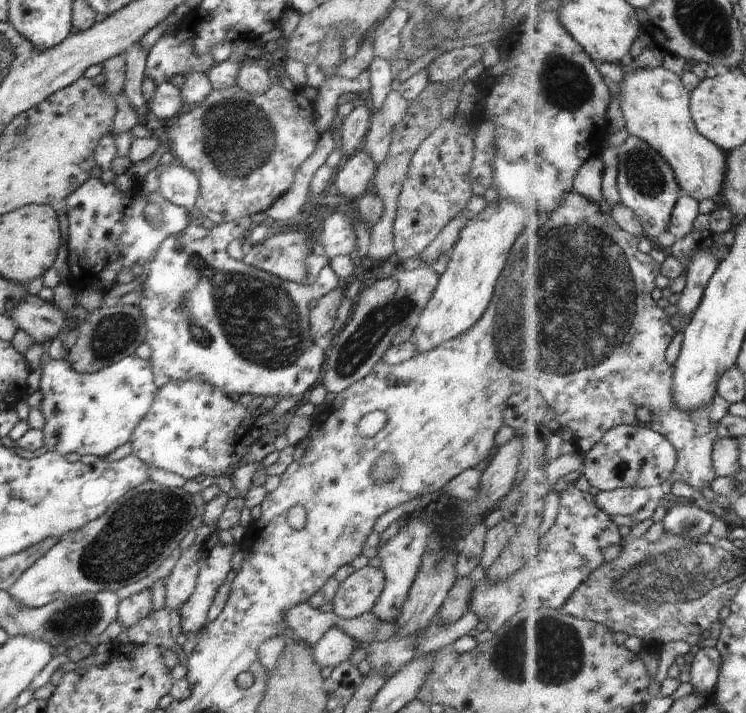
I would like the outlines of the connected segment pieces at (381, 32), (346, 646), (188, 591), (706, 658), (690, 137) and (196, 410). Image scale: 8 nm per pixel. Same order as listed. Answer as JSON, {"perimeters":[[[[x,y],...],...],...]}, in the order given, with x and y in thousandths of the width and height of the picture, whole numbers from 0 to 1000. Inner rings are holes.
{"perimeters":[[[[525,11],[519,24],[507,34],[507,42],[499,50],[499,73],[503,81],[523,86],[538,67],[538,48],[550,25],[550,20],[538,13]]],[[[450,875],[437,884],[437,889],[417,909],[418,923],[429,937],[445,934],[446,937],[465,928],[477,906],[485,906],[472,896],[458,881]]],[[[257,763],[241,780],[228,808],[223,811],[223,847],[235,864],[241,850],[252,844],[260,825],[265,822],[267,790],[271,780],[271,766]]],[[[940,906],[926,938],[929,950],[926,957],[933,962],[934,971],[938,973],[952,971],[954,978],[958,975],[965,942],[968,942],[968,931],[971,931],[971,923],[961,907],[945,909]]],[[[842,84],[831,93],[836,104],[831,115],[834,157],[843,187],[877,205],[903,233],[916,268],[940,283],[950,279],[964,283],[975,252],[977,217],[938,187],[926,151],[929,129],[914,107],[889,91],[878,97],[847,95]]],[[[231,533],[212,546],[201,578],[196,578],[193,589],[180,600],[172,617],[177,630],[174,638],[200,655],[233,662],[249,675],[273,665],[283,670],[298,665],[311,668],[324,642],[334,638],[338,623],[345,621],[350,612],[381,610],[391,592],[394,574],[373,586],[365,586],[359,579],[349,571],[327,572],[320,564],[300,555],[300,550],[279,533]]]]}

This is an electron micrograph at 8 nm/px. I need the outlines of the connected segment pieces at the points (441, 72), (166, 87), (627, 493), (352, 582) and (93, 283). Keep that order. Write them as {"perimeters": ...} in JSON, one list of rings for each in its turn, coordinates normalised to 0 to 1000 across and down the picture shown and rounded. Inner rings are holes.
{"perimeters":[[[[629,60],[625,66],[587,77],[574,95],[574,111],[603,116],[623,108],[625,100],[647,80],[649,66]]],[[[228,115],[209,118],[209,123],[198,142],[200,156],[213,167],[225,168],[251,151],[244,129]]],[[[845,683],[823,689],[804,689],[798,700],[799,707],[819,725],[850,724],[874,701],[874,693],[869,684]]],[[[492,792],[473,802],[456,818],[444,844],[452,864],[469,870],[497,858],[515,827],[516,816],[517,811],[509,795]]],[[[122,248],[86,278],[86,289],[91,304],[91,387],[94,397],[103,405],[101,411],[119,403],[139,412],[146,411],[151,400],[157,398],[157,393],[161,393],[164,379],[176,377],[180,370],[192,373],[201,367],[212,345],[223,334],[241,328],[255,314],[255,299],[249,292],[225,283],[213,268],[193,269],[189,255],[182,255],[181,262],[174,266],[161,266],[153,254],[139,258],[135,251]],[[198,286],[208,286],[216,293],[217,309],[213,318],[202,317],[193,303],[193,293]]]]}

